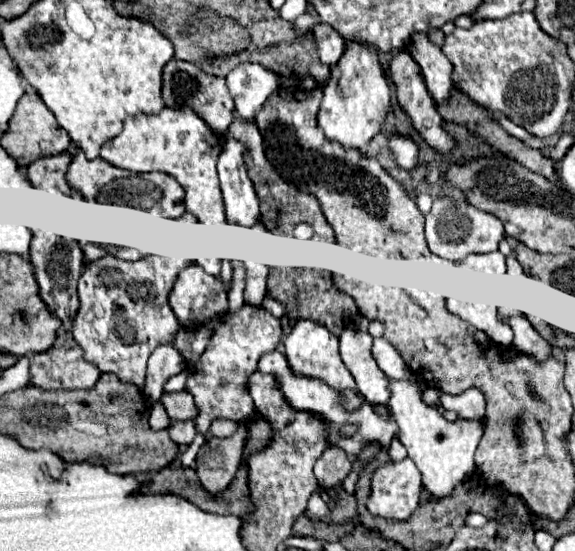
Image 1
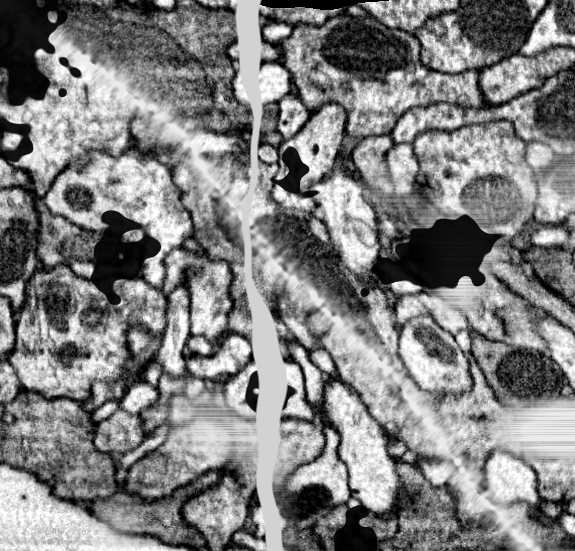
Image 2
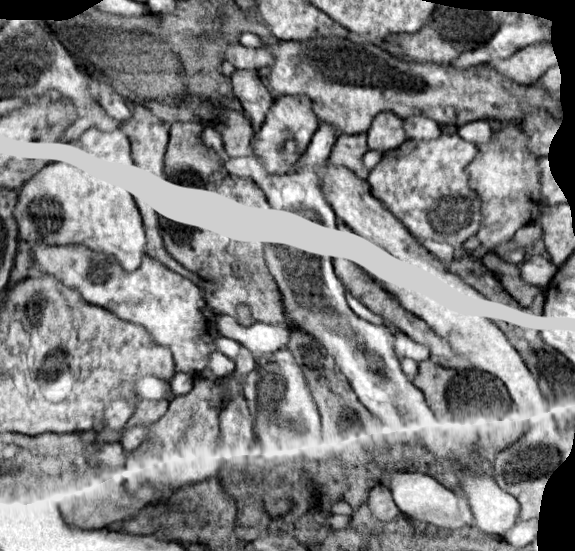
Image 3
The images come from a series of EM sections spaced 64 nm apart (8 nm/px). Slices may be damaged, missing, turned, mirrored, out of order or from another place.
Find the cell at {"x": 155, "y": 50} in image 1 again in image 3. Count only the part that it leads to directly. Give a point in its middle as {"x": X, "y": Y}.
{"x": 26, "y": 58}

